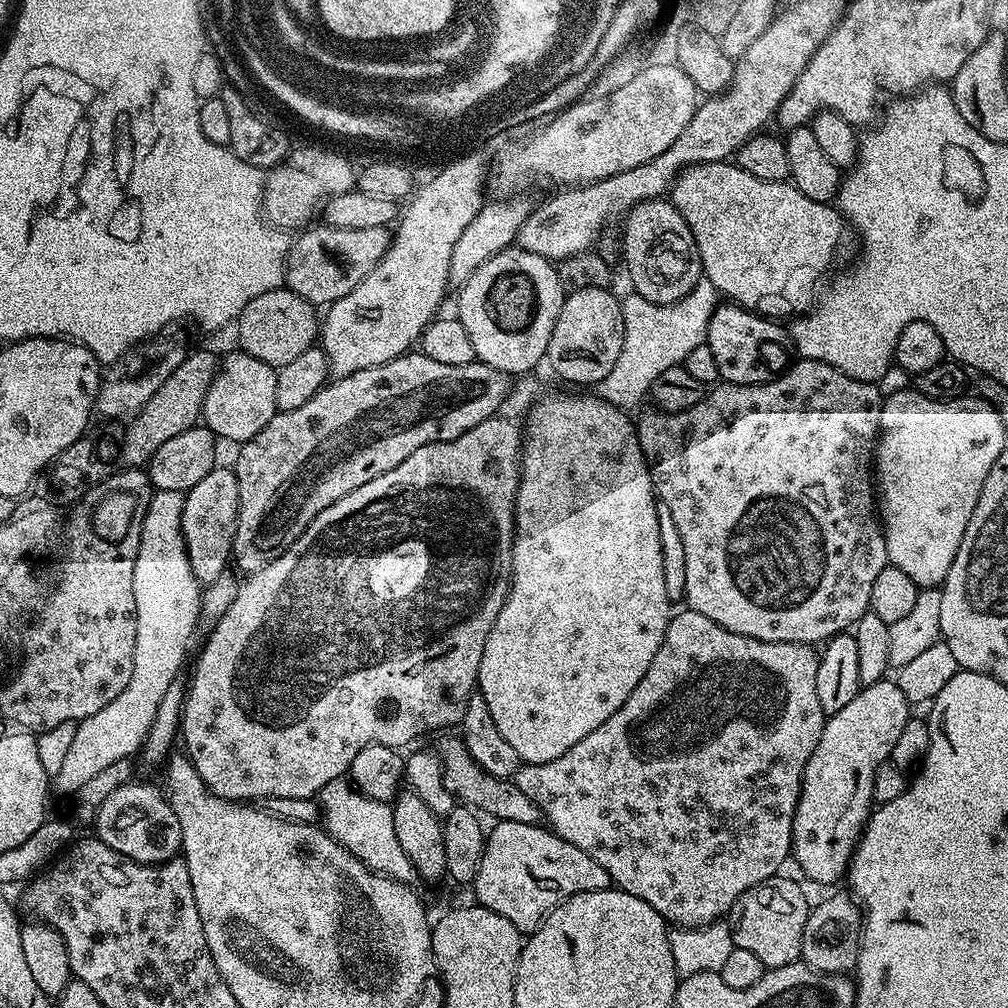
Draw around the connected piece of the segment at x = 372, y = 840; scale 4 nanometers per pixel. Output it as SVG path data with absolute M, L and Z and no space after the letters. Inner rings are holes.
M344 778L326 785L320 791L318 803L322 809L322 824L328 835L334 837L343 848L350 850L354 858L358 858L372 872L387 876L389 880L408 882L413 879L410 858L402 850L402 846L398 846L398 837L394 834L391 803L383 804L374 798L363 796Z

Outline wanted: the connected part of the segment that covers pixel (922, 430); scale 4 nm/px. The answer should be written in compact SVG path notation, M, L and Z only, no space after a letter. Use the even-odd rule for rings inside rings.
M905 390L887 397L880 410L880 435L874 449L874 480L878 485L878 512L882 517L888 562L891 567L902 570L920 590L943 585L946 574L958 554L958 546L962 546L962 534L966 534L966 526L970 526L970 514L974 514L974 506L978 506L978 494L982 494L986 474L990 474L994 462L998 462L998 458L1006 446L1006 440L1004 440L1006 430L1002 426L1002 418L998 418L996 411L984 403L983 399L968 399L931 400L915 390Z

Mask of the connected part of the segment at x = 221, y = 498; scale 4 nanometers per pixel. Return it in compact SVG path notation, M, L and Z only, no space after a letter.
M217 466L198 482L189 492L184 493L182 506L182 534L190 558L192 573L201 585L207 586L225 575L227 564L232 560L234 530L238 522L238 478L231 467Z

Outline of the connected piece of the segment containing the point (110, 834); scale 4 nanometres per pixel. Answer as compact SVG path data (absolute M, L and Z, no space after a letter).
M129 782L118 786L98 810L94 821L95 835L110 850L139 864L164 864L177 859L181 851L180 819L174 814L167 795L152 784Z

